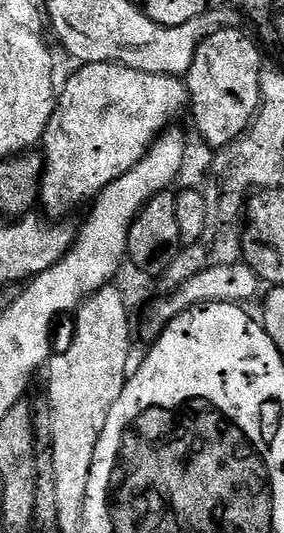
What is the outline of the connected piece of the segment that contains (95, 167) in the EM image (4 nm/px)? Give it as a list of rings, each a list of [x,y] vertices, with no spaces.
[[[86,63],[75,69],[77,71],[65,81],[64,88],[61,91],[59,88],[42,140],[44,172],[40,182],[39,206],[45,207],[52,217],[67,216],[64,214],[74,210],[79,203],[95,200],[106,185],[138,165],[156,138],[164,134],[171,124],[168,122],[190,103],[185,80],[175,75],[142,73],[120,63]]]

